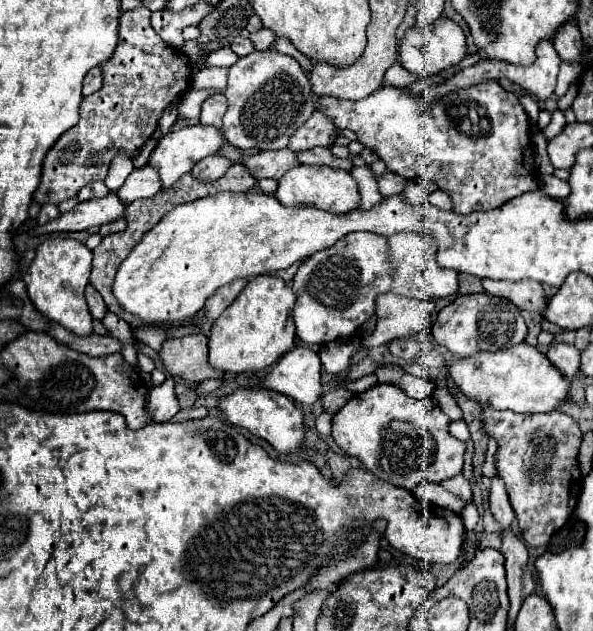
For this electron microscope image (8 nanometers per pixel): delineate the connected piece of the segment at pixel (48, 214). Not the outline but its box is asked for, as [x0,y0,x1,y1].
[38,205,60,225]

